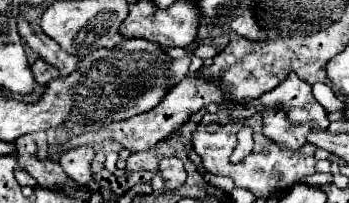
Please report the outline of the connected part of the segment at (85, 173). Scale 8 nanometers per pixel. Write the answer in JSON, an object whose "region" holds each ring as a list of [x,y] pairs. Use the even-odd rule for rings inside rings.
{"region":[[[91,146],[69,148],[59,156],[59,164],[65,170],[65,174],[73,178],[77,184],[87,184],[89,180],[93,180],[91,176],[93,156],[95,156],[95,150]]]}

